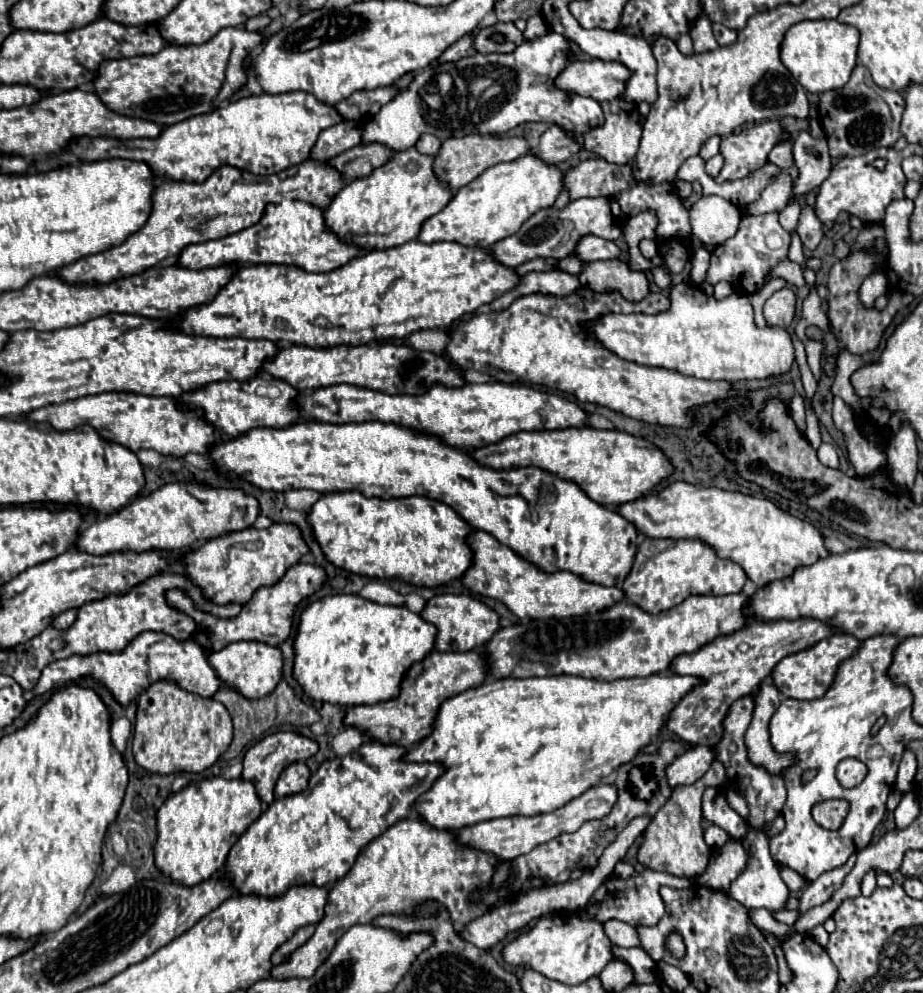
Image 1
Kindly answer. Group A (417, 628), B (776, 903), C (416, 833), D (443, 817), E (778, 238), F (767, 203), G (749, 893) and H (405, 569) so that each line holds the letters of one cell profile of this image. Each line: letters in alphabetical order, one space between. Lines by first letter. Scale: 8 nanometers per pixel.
A
B G
C
D
E
F
H

